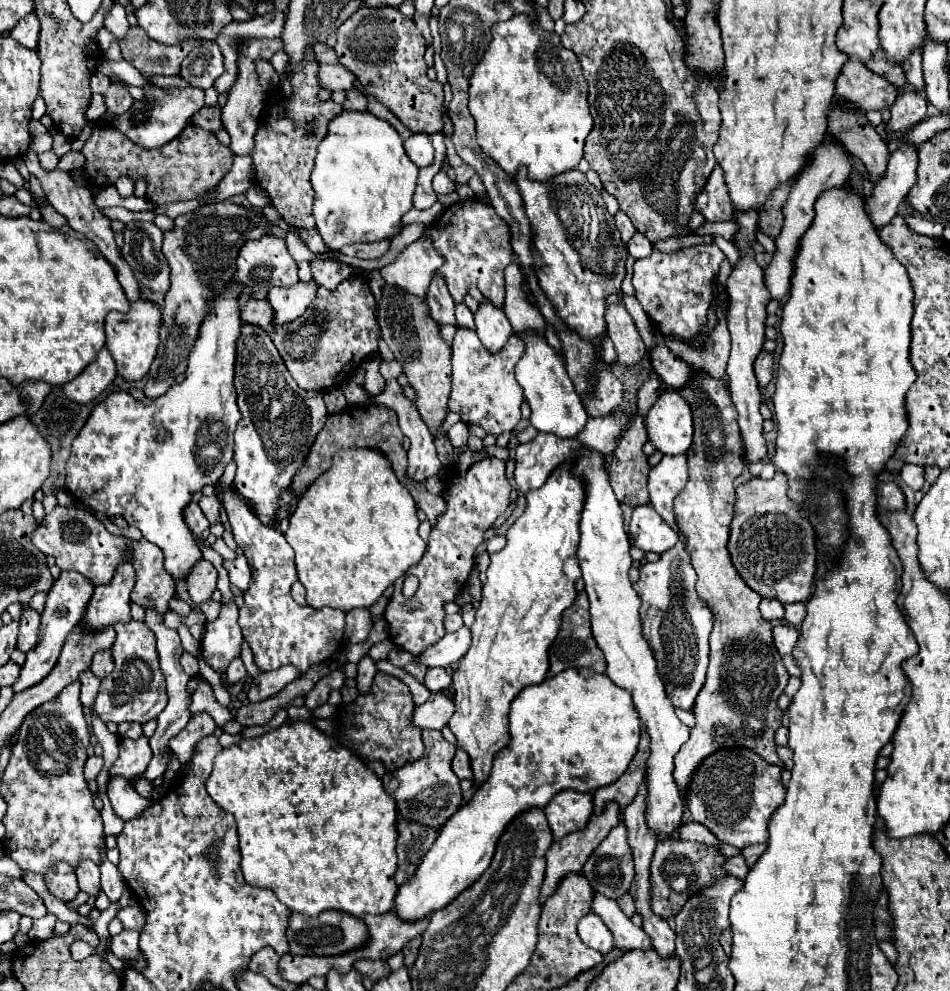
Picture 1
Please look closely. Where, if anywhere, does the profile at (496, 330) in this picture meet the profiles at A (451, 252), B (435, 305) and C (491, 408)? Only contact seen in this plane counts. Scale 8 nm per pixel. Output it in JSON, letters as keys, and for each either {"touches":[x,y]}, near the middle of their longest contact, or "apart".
{"A":{"touches":[492,301]},"B":"apart","C":{"touches":[487,347]}}

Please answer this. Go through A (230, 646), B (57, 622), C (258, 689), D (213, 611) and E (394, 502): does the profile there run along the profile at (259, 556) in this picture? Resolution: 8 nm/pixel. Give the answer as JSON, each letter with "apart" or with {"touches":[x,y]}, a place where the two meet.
{"A":{"touches":[239,624]},"B":"apart","C":{"touches":[283,665]},"D":"apart","E":{"touches":[294,554]}}

